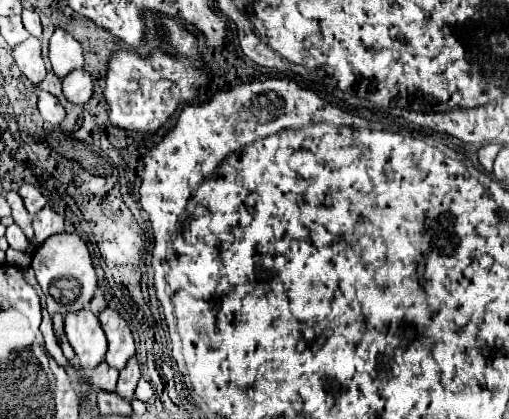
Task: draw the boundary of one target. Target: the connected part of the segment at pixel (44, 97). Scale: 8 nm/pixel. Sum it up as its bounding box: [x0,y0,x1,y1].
[37,91,65,125]

